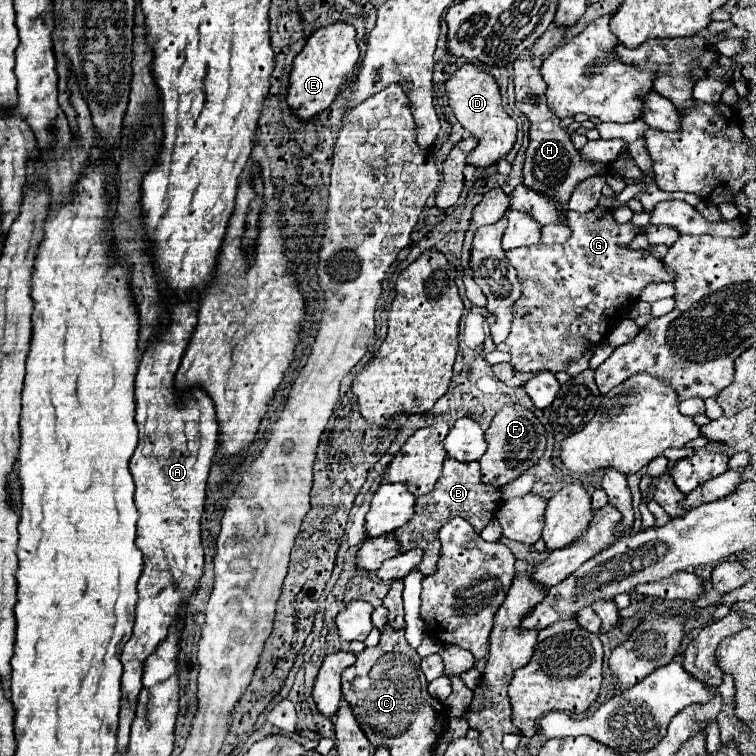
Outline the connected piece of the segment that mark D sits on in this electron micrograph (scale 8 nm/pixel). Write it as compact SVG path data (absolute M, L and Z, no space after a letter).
M463 65L445 83L445 93L457 121L463 125L465 131L469 131L479 141L479 145L467 155L467 165L489 167L499 163L499 159L503 159L513 149L513 143L517 139L517 123L505 113L495 79L477 69L475 65Z

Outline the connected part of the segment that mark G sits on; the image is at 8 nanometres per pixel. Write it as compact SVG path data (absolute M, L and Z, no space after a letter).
M597 205L593 211L587 211L587 213L569 211L569 213L567 213L567 225L569 225L569 229L571 229L571 239L569 239L567 243L563 243L563 245L543 245L543 243L537 243L537 245L533 245L533 247L519 247L519 249L507 251L507 259L511 261L511 265L517 269L519 277L523 279L523 295L521 295L521 299L519 299L519 301L515 303L515 307L513 307L515 315L513 315L511 333L509 333L509 337L507 337L501 345L497 345L497 349L499 349L499 351L507 351L507 353L511 355L511 365L513 365L517 371L523 371L523 373L527 373L527 371L529 371L529 373L539 373L539 371L543 371L543 369L553 371L553 373L565 371L571 359L579 359L585 349L593 349L595 345L599 345L599 343L609 335L611 327L613 327L615 323L619 323L619 319L623 317L625 309L629 307L629 301L635 301L635 299L639 297L639 291L641 291L643 287L647 287L649 283L661 283L661 281L667 281L667 283L669 283L669 281L673 281L673 277L671 277L671 273L665 269L665 265L663 265L659 259L653 257L651 253L647 253L647 251L631 251L631 249L623 247L623 245L627 245L627 243L631 241L631 223L625 223L625 225L615 223L613 211L609 211L607 207L599 207L599 205Z

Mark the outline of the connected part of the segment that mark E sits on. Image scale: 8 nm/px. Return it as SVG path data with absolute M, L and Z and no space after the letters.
M333 23L327 27L317 29L309 39L303 51L295 57L293 69L289 75L289 89L287 89L287 105L295 117L301 121L309 121L327 109L339 89L345 87L349 75L355 69L359 59L359 47L355 43L355 29L349 23Z

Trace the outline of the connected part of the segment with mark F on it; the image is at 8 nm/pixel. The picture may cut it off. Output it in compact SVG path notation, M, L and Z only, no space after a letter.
M507 405L493 417L489 429L485 431L485 439L487 439L487 451L479 459L481 481L493 487L503 487L521 473L525 473L543 455L547 443L545 429L539 423L539 419L529 409L517 405Z

